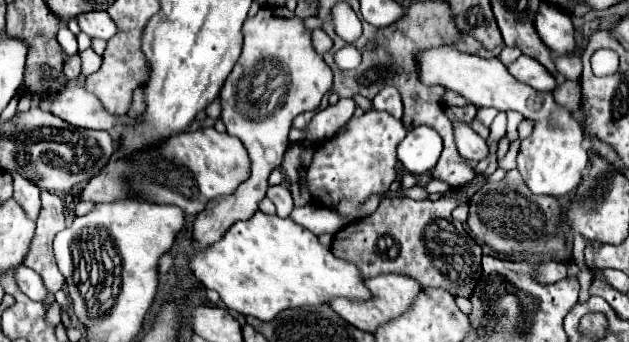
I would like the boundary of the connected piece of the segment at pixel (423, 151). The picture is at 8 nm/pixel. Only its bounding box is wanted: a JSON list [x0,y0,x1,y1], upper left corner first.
[398,126,442,174]

